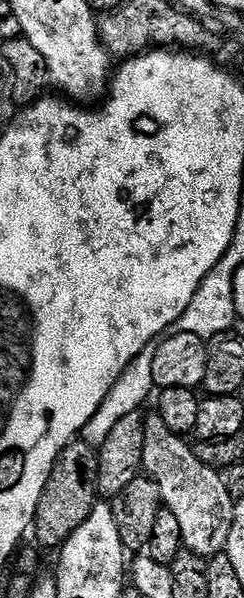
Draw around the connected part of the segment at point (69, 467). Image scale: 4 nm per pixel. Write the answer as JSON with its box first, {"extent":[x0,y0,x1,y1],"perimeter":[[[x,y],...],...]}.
{"extent":[32,438,99,549],"perimeter":[[[78,438],[58,455],[52,474],[44,486],[44,494],[38,503],[32,525],[32,536],[44,547],[61,549],[66,539],[77,528],[84,526],[88,514],[92,514],[95,504],[99,503],[98,453],[99,449],[95,445],[85,444]]]}

